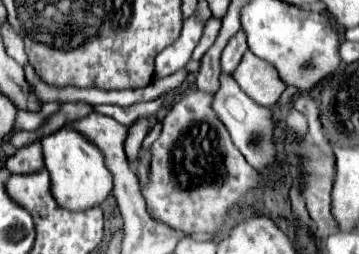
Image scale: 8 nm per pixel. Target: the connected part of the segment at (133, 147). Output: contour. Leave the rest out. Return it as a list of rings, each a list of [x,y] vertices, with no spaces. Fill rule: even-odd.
[[[144,116],[144,118],[138,118],[130,128],[128,128],[128,138],[126,138],[126,154],[128,154],[128,160],[136,160],[138,154],[140,154],[140,146],[142,146],[142,140],[144,136],[150,132],[150,118]]]

